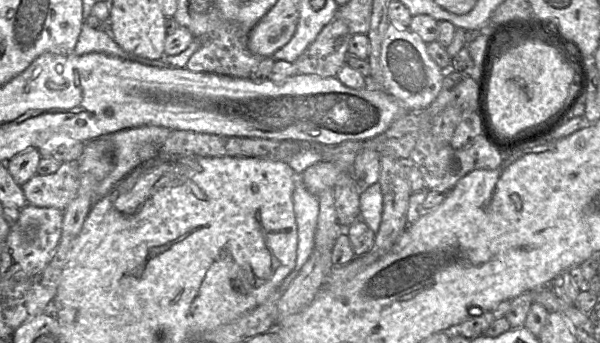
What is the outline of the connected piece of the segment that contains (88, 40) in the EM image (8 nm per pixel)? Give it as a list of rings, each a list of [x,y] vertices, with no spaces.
[[[109,20],[104,29],[94,29],[87,23],[83,23],[73,53],[84,55],[92,52],[101,52],[155,67],[160,67],[160,64],[165,61],[165,57],[153,60],[124,50],[109,33]]]

